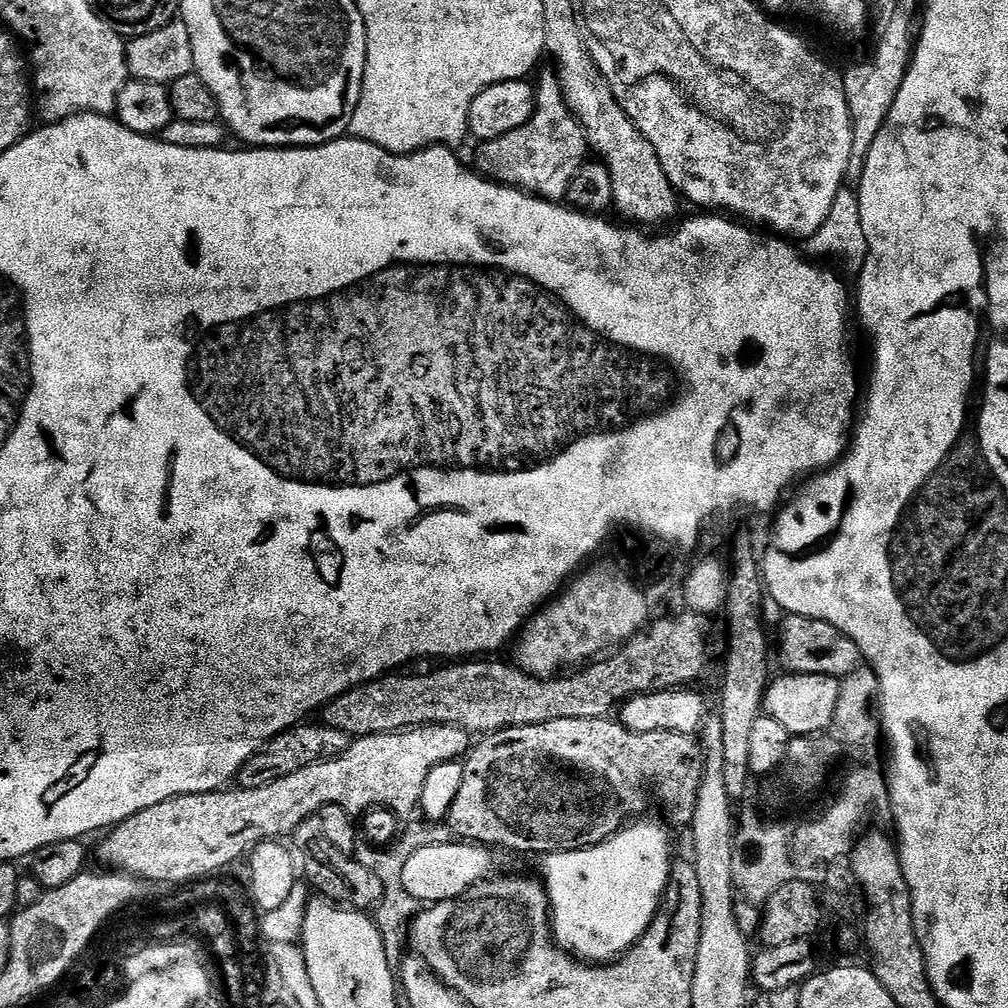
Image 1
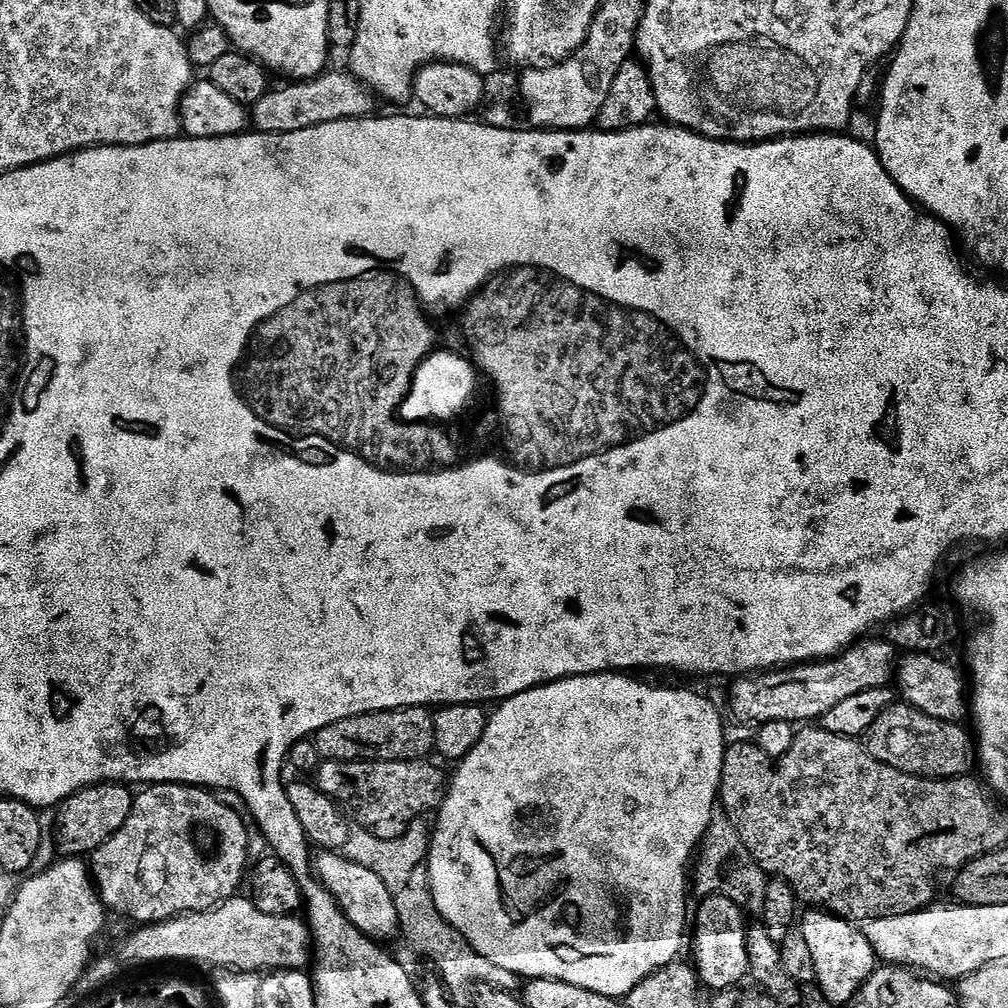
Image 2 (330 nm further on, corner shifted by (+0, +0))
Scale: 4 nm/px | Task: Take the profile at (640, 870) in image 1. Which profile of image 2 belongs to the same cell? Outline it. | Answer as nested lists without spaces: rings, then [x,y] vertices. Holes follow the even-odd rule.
[[[599,672],[599,673],[598,673],[598,674],[594,674],[594,675],[593,675],[593,676],[568,676],[568,677],[566,677],[566,679],[564,679],[564,680],[555,680],[555,682],[553,682],[553,684],[541,684],[541,685],[540,685],[540,687],[539,687],[539,688],[531,688],[531,689],[530,689],[530,690],[526,690],[526,691],[525,691],[525,692],[523,692],[523,693],[522,693],[522,694],[518,694],[518,695],[517,695],[517,696],[512,696],[512,697],[511,697],[511,698],[509,698],[509,700],[502,700],[502,701],[499,701],[499,703],[497,703],[497,704],[496,704],[496,705],[495,705],[495,708],[496,708],[496,713],[495,713],[495,712],[494,712],[494,711],[493,711],[493,712],[492,712],[492,713],[491,713],[491,715],[489,715],[489,717],[488,717],[488,725],[487,725],[487,726],[486,726],[486,730],[485,730],[485,731],[484,731],[484,733],[483,733],[483,734],[482,734],[482,738],[481,738],[481,739],[480,739],[480,741],[479,741],[479,742],[478,742],[478,746],[474,746],[474,750],[470,750],[470,754],[466,754],[466,755],[465,755],[465,756],[464,756],[464,759],[463,759],[463,760],[461,760],[461,761],[459,761],[459,763],[457,763],[457,764],[456,764],[456,765],[455,765],[455,768],[456,768],[456,773],[454,773],[454,774],[453,774],[453,773],[451,773],[451,776],[450,776],[450,783],[449,783],[449,785],[448,785],[448,792],[447,792],[447,794],[446,794],[446,795],[445,795],[445,796],[444,796],[444,803],[443,803],[443,804],[441,804],[441,805],[440,805],[440,807],[439,807],[439,809],[438,809],[438,815],[437,815],[437,816],[436,816],[436,817],[435,817],[435,819],[436,819],[436,818],[437,818],[437,820],[436,820],[436,828],[435,828],[435,824],[434,824],[434,831],[433,831],[433,832],[432,832],[432,833],[431,833],[431,836],[430,836],[430,847],[429,847],[429,850],[428,850],[428,858],[427,858],[427,861],[426,861],[426,865],[427,865],[427,868],[428,868],[428,870],[429,870],[429,886],[430,886],[430,888],[431,888],[431,890],[432,890],[432,892],[433,892],[433,898],[434,898],[434,902],[435,902],[435,903],[436,903],[436,904],[437,904],[437,908],[438,908],[438,910],[439,910],[439,911],[440,911],[440,912],[441,912],[441,916],[442,916],[442,918],[444,918],[444,919],[445,919],[445,920],[446,920],[446,922],[448,922],[448,923],[449,923],[449,924],[450,924],[450,926],[454,926],[454,929],[455,929],[455,930],[458,930],[458,931],[461,931],[461,932],[462,932],[462,934],[464,934],[464,935],[465,935],[465,938],[466,938],[466,941],[468,941],[468,942],[469,942],[469,944],[470,944],[470,946],[472,946],[472,947],[473,947],[473,948],[474,948],[474,950],[476,950],[476,951],[477,951],[477,952],[478,952],[478,954],[482,954],[482,957],[483,957],[483,958],[486,958],[486,959],[488,959],[488,960],[489,960],[489,961],[491,961],[491,962],[494,962],[494,964],[495,964],[495,965],[497,965],[497,966],[500,966],[500,967],[502,967],[502,969],[503,969],[503,970],[510,970],[510,971],[512,971],[512,972],[513,972],[513,973],[514,973],[514,975],[516,975],[516,976],[518,976],[518,977],[519,977],[519,978],[523,978],[523,979],[524,979],[524,980],[525,980],[525,981],[530,981],[530,980],[557,980],[557,981],[558,981],[558,982],[566,982],[566,983],[567,983],[567,984],[569,984],[569,985],[570,985],[570,986],[578,986],[578,987],[579,987],[579,988],[581,988],[581,989],[582,989],[582,990],[590,990],[590,991],[591,991],[591,992],[593,992],[593,993],[594,993],[594,994],[602,994],[602,995],[603,995],[603,996],[610,996],[610,997],[613,997],[613,998],[625,998],[625,997],[627,997],[627,996],[628,996],[628,995],[630,995],[630,993],[631,993],[631,991],[632,991],[632,990],[634,990],[634,988],[635,988],[635,987],[636,987],[636,986],[638,986],[638,984],[639,984],[639,983],[640,983],[640,982],[642,982],[642,981],[643,981],[643,980],[644,980],[644,979],[646,979],[646,977],[648,977],[648,976],[649,976],[649,975],[651,975],[651,974],[652,974],[652,973],[653,973],[653,972],[656,972],[656,971],[658,971],[658,970],[659,970],[659,969],[660,969],[660,968],[662,968],[662,967],[666,967],[666,965],[667,965],[667,964],[668,964],[668,963],[674,963],[674,962],[676,962],[676,961],[677,961],[677,960],[678,960],[678,957],[679,957],[679,956],[680,956],[680,955],[681,955],[681,954],[679,954],[679,952],[680,952],[680,947],[682,947],[682,946],[683,946],[683,944],[684,944],[684,923],[686,923],[686,922],[687,922],[687,920],[688,920],[688,923],[689,923],[689,920],[690,920],[690,908],[689,908],[689,912],[688,912],[688,896],[689,896],[689,897],[690,897],[690,865],[691,865],[691,864],[692,864],[692,863],[693,863],[693,860],[694,860],[694,857],[695,857],[695,856],[696,856],[696,855],[697,855],[697,852],[698,852],[698,849],[699,849],[699,848],[700,848],[700,846],[701,846],[701,841],[702,841],[702,840],[703,840],[703,838],[704,838],[704,835],[705,835],[705,834],[706,834],[706,832],[707,832],[707,827],[708,827],[708,826],[710,826],[710,820],[711,820],[711,812],[712,812],[712,811],[713,811],[713,810],[714,810],[714,808],[715,808],[715,807],[716,807],[716,806],[717,806],[717,805],[718,805],[718,797],[719,797],[719,794],[720,794],[720,779],[721,779],[721,778],[722,778],[722,766],[723,766],[723,765],[724,765],[724,749],[725,749],[725,747],[726,747],[726,743],[725,743],[725,741],[724,741],[724,727],[725,727],[725,725],[726,725],[726,724],[725,724],[725,721],[724,721],[724,720],[722,720],[722,721],[720,721],[720,717],[722,717],[722,712],[721,712],[721,711],[720,711],[720,710],[718,710],[718,709],[716,709],[716,708],[715,708],[715,706],[714,706],[714,705],[712,705],[712,704],[711,704],[711,703],[710,703],[710,702],[709,702],[709,700],[708,700],[708,699],[707,699],[707,697],[706,697],[706,696],[705,696],[705,695],[704,695],[704,694],[701,694],[701,693],[700,693],[700,692],[699,692],[699,694],[698,694],[698,693],[696,693],[696,692],[687,692],[687,690],[686,690],[686,689],[684,689],[684,688],[655,688],[655,686],[654,686],[654,685],[652,685],[652,684],[643,684],[643,682],[642,682],[642,681],[640,681],[640,680],[631,680],[631,679],[632,679],[632,678],[633,678],[633,677],[632,677],[632,676],[631,676],[631,675],[628,675],[628,674],[621,674],[621,673],[619,673],[619,672]]]

